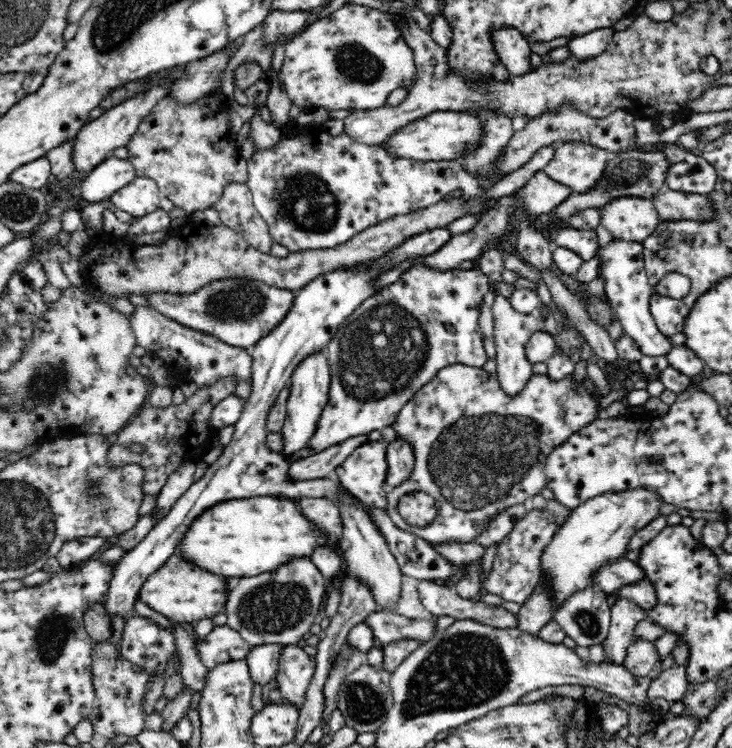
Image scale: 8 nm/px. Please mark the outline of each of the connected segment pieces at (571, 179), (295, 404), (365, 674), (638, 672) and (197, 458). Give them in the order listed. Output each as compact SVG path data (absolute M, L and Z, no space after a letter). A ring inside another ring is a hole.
M561 143L543 172L573 192L588 192L604 176L609 158L608 151L594 145Z
M326 350L312 352L312 356L304 358L300 363L293 371L292 377L290 377L287 413L284 424L280 429L283 438L283 447L280 454L284 457L288 456L286 460L290 461L306 453L306 446L308 446L310 438L314 436L316 428L318 428L318 420L322 416L322 410L328 404L328 394L332 380Z
M362 664L358 670L354 670L350 676L346 676L339 686L339 710L344 719L346 719L346 727L353 728L356 732L376 732L386 721L388 710L392 707L392 689L390 689L390 672L382 667L372 666L370 664Z
M635 638L628 646L623 665L634 676L643 677L654 670L654 664L658 662L658 650L653 642L644 638Z
M220 378L212 386L200 386L198 390L179 405L170 404L166 408L156 408L148 400L141 406L135 417L112 436L112 444L108 450L108 465L127 465L138 463L144 469L144 496L146 494L158 495L166 484L168 476L185 462L198 463L202 461L201 454L211 441L212 435L218 433L209 425L211 412L218 402L224 400L235 391L238 382L235 378ZM130 444L142 444L143 451L134 453L128 446Z

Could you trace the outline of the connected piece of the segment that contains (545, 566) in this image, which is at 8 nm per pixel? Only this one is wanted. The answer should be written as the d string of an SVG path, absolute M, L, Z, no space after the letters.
M634 488L598 495L571 509L540 557L541 576L548 581L555 612L579 590L598 588L593 584L597 571L608 562L626 556L628 540L660 515L662 503L659 494Z

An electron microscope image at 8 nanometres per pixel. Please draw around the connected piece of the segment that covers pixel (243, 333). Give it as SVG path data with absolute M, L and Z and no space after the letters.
M222 278L204 284L192 294L152 292L142 295L154 310L164 316L188 328L218 337L229 345L250 351L260 338L268 336L284 320L294 304L295 294L295 291L268 286L259 280Z

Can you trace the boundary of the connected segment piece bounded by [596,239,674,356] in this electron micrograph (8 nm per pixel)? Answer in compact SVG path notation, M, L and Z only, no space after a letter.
M614 239L610 244L598 247L596 255L600 260L599 277L603 278L607 300L611 302L611 307L615 310L615 316L619 319L623 330L640 347L642 354L667 355L674 343L658 330L658 325L649 309L653 288L643 261L642 243Z

